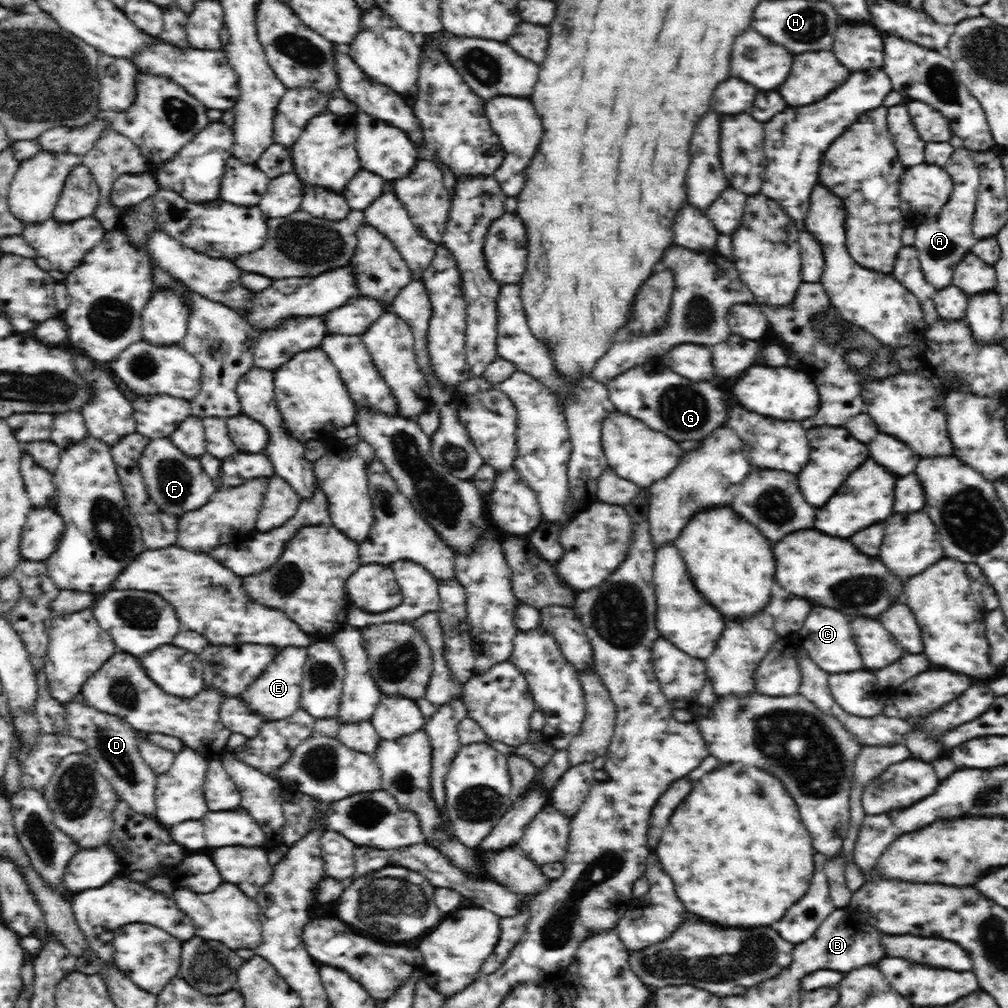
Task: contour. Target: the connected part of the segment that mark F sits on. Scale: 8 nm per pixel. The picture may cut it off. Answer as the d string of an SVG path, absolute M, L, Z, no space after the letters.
M170 437L152 439L140 454L138 467L148 491L148 497L162 513L180 518L184 513L204 506L217 491L198 458L186 457Z

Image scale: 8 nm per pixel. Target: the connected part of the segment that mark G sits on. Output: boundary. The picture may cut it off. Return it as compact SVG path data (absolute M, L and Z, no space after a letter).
M642 365L635 367L605 383L608 398L616 411L646 423L652 430L660 431L677 442L706 439L716 428L724 426L728 418L728 404L719 385L711 381L692 382L670 368L650 372Z

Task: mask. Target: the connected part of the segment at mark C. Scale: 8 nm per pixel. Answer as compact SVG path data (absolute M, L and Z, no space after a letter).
M816 606L806 622L804 622L804 628L800 630L800 644L801 648L804 648L810 658L820 666L824 668L826 672L848 672L848 670L860 670L864 668L862 666L862 658L858 658L858 648L854 644L854 636L852 636L852 630L848 626L848 620L842 612L834 610L834 608L822 608L822 606Z

